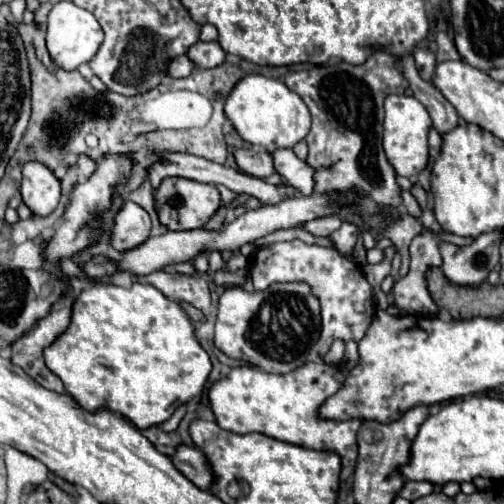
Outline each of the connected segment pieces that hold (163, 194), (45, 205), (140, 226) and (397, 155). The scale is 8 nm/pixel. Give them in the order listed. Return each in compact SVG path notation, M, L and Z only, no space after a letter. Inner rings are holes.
M166 177L162 179L160 187L154 191L154 203L160 223L170 231L186 231L186 229L200 229L208 223L208 219L220 207L220 193L214 185L198 183L192 179L182 177Z
M26 163L22 179L24 205L38 217L48 217L60 201L60 181L42 163Z
M124 201L110 229L110 247L114 247L116 251L128 251L128 247L144 243L144 239L148 239L150 235L150 229L152 225L148 213L140 205Z
M388 95L384 101L384 109L384 151L388 155L388 161L394 165L398 175L412 179L428 165L428 131L432 127L432 119L426 107L410 95Z

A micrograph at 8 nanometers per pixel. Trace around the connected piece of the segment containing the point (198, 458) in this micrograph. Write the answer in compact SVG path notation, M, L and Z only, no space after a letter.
M178 447L176 453L172 455L172 463L198 489L204 489L206 491L214 483L214 475L212 475L210 463L208 463L206 455L200 449L194 449L194 447Z

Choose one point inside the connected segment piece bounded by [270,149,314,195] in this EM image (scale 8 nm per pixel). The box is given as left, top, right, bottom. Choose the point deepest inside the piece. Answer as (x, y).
(295, 171)

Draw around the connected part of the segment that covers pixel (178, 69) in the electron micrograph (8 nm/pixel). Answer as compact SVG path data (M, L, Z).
M180 55L180 57L172 59L170 67L168 67L168 75L170 77L188 77L194 71L196 71L196 65L186 55Z

